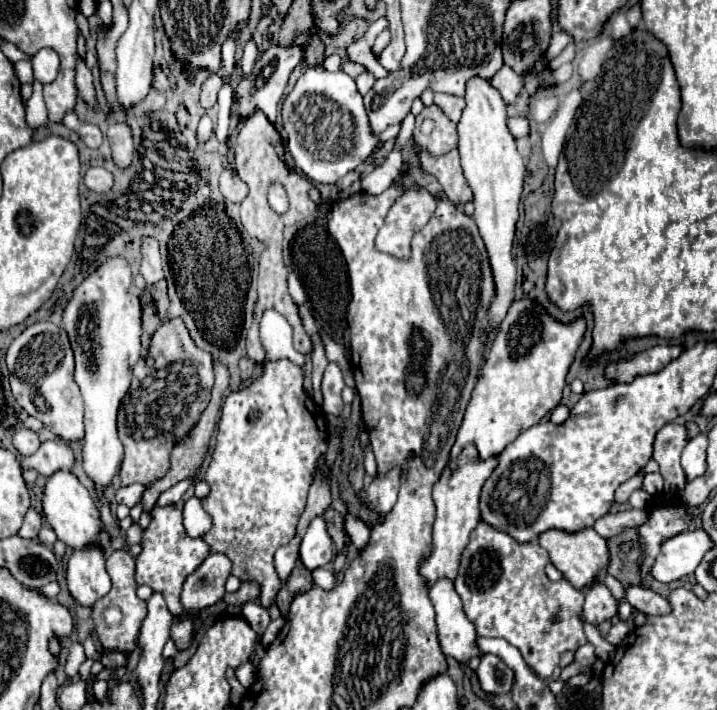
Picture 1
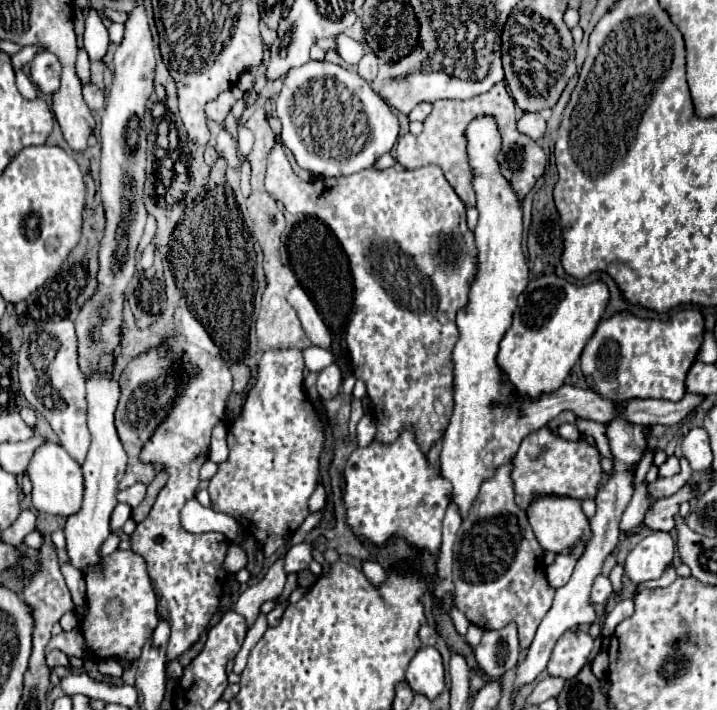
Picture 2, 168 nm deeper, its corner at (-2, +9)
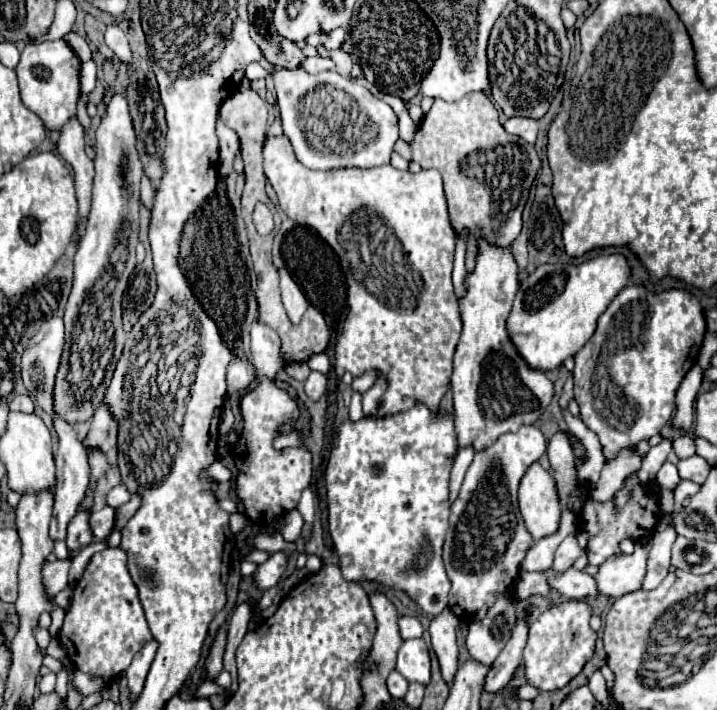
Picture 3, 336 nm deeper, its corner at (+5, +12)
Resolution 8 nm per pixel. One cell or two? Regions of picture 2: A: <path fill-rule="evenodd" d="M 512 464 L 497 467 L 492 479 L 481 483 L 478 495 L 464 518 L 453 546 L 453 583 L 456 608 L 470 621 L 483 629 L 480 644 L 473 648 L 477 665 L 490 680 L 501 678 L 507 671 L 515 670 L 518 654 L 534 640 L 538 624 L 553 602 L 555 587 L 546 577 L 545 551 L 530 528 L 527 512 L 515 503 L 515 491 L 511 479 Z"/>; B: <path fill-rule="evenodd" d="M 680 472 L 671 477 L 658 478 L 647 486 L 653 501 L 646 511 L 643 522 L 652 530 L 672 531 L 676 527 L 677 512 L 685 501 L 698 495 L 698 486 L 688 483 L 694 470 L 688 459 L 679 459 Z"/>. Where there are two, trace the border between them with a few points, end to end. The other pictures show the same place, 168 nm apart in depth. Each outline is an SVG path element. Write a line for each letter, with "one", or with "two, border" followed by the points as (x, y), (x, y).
A: two, border (483, 630), (496, 629), (512, 622), (516, 626), (520, 650)
B: two, border (687, 483), (667, 497), (652, 500)

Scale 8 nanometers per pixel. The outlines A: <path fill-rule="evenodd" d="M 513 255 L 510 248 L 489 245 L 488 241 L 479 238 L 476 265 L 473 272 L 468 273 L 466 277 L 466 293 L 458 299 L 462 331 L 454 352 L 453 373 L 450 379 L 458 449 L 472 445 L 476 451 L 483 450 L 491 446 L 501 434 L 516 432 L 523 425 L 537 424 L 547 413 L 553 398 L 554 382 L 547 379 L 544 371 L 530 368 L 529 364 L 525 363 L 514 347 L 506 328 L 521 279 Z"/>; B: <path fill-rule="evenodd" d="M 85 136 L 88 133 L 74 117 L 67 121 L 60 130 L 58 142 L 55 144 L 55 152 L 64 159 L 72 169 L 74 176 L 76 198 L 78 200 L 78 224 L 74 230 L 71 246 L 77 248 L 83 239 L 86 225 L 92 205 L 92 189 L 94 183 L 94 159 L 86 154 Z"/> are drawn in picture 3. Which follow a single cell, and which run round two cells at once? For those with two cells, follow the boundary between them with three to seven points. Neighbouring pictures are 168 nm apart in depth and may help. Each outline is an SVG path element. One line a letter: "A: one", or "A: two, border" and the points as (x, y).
A: one
B: one

